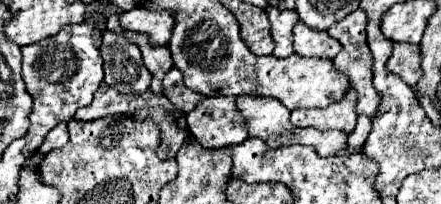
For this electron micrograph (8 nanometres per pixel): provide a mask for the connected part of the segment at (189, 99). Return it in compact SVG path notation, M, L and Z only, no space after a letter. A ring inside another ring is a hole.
M172 67L172 69L168 71L168 75L166 75L164 81L162 81L162 87L164 87L164 95L166 95L180 111L184 111L184 113L190 113L192 109L196 109L198 103L202 103L202 101L206 99L206 95L194 93L192 89L188 89L188 87L184 85L182 73L180 73L176 67Z

